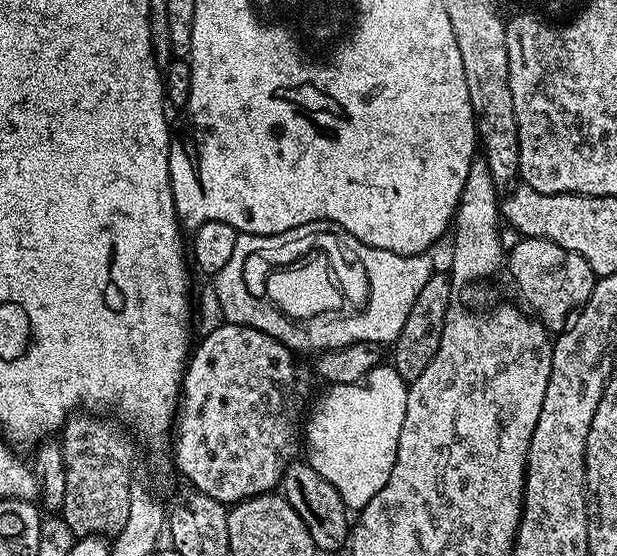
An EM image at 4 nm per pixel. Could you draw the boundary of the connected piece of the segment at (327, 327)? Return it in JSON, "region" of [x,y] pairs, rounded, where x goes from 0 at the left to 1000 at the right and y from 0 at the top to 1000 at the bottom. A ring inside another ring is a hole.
{"region":[[[554,415],[554,426],[580,448],[583,466],[590,466],[590,480],[596,480],[596,495],[603,495],[603,552],[596,552],[596,559],[590,559],[583,574],[558,574],[558,581],[530,581],[524,570],[514,574],[502,570],[494,583],[475,585],[451,552],[439,552],[436,559],[386,559],[395,552],[408,552],[405,541],[399,545],[399,525],[405,522],[405,511],[395,504],[395,478],[400,477],[402,464],[418,457],[420,451],[434,455],[442,450],[441,433],[428,433],[428,423],[391,421],[382,424],[379,462],[373,462],[373,471],[347,498],[350,545],[357,550],[358,567],[371,581],[418,592],[444,606],[457,621],[470,626],[475,635],[540,631],[554,628],[561,621],[574,621],[580,613],[635,621],[652,599],[652,588],[658,585],[658,574],[671,550],[671,541],[676,540],[677,527],[684,525],[690,505],[695,505],[703,493],[699,457],[647,459],[632,455],[626,448],[606,448],[600,441],[583,437],[580,426],[559,415]]]}

